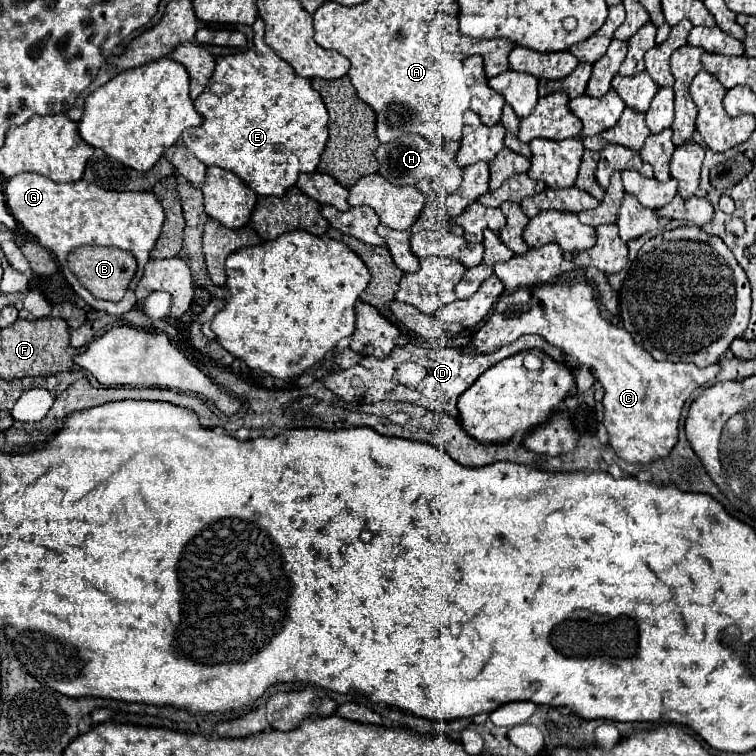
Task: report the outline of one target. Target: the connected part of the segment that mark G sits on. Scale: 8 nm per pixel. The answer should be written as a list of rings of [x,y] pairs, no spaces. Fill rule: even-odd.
[[[22,173],[22,175],[12,177],[6,183],[4,193],[6,193],[8,209],[18,219],[18,223],[22,223],[40,241],[42,247],[50,249],[56,255],[56,259],[64,271],[64,277],[88,305],[92,305],[94,309],[102,309],[110,315],[118,315],[118,317],[136,307],[134,289],[138,285],[138,279],[142,277],[142,269],[144,269],[146,261],[150,259],[150,251],[152,251],[156,239],[160,237],[162,223],[164,223],[164,209],[154,193],[150,193],[150,191],[144,191],[144,193],[140,193],[140,191],[136,191],[136,193],[106,191],[84,179],[80,179],[76,183],[60,185],[60,183],[54,183],[52,179],[46,179],[36,173]],[[84,245],[116,247],[116,249],[124,249],[134,255],[138,269],[136,269],[134,279],[128,285],[124,299],[120,299],[120,301],[96,299],[80,281],[76,281],[78,277],[68,269],[68,255],[76,247],[84,247]]]

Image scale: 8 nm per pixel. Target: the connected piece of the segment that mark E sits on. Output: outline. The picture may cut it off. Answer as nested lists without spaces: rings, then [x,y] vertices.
[[[258,17],[256,23],[252,25],[252,29],[254,29],[254,47],[252,47],[248,53],[224,55],[224,57],[218,57],[218,59],[216,59],[216,69],[214,69],[214,73],[212,73],[212,77],[210,77],[206,89],[204,89],[204,91],[200,93],[200,97],[194,101],[194,107],[196,107],[196,111],[204,117],[204,123],[202,123],[200,127],[196,127],[196,129],[186,129],[184,135],[182,135],[182,141],[184,141],[184,145],[190,147],[190,151],[192,151],[202,163],[206,163],[208,167],[210,167],[210,165],[216,165],[216,167],[222,167],[222,169],[230,169],[230,171],[236,173],[246,185],[250,185],[250,189],[254,189],[258,195],[276,195],[276,197],[278,197],[278,195],[286,193],[286,189],[290,189],[290,187],[296,183],[296,179],[298,179],[300,173],[314,173],[314,171],[316,171],[318,161],[320,161],[320,155],[322,155],[322,149],[324,149],[324,145],[326,145],[326,141],[328,141],[328,111],[326,111],[326,107],[324,107],[324,101],[322,101],[320,93],[312,89],[310,79],[304,79],[304,77],[300,77],[300,75],[296,75],[296,71],[292,69],[292,65],[288,65],[272,47],[268,47],[268,45],[264,43],[264,21],[262,21],[260,17]]]

